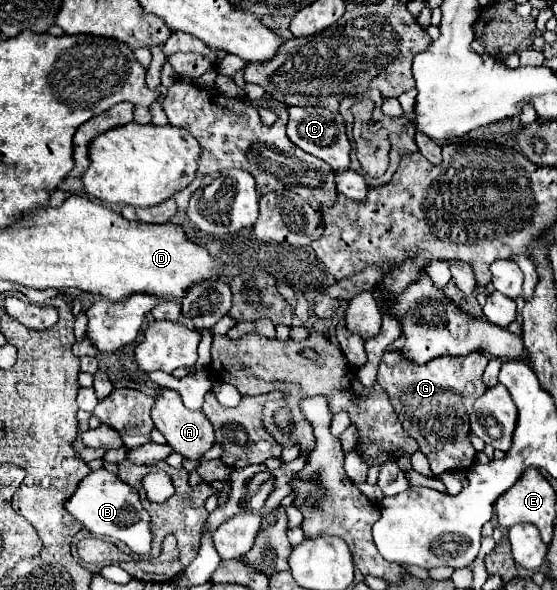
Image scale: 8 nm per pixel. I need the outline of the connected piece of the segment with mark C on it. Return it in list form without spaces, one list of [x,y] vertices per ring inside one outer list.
[[[288,106],[288,138],[302,150],[322,158],[332,170],[346,170],[350,166],[350,142],[346,138],[346,124],[340,114],[332,114],[318,106]]]

